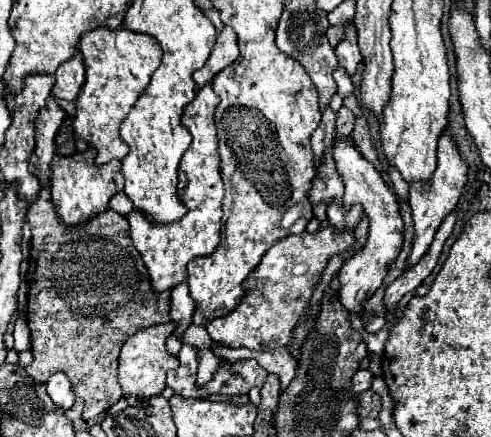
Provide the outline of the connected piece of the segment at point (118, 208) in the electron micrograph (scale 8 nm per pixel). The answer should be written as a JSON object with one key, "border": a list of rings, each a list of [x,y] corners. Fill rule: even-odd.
{"border":[[[118,193],[118,195],[114,195],[110,199],[110,209],[116,211],[116,213],[120,213],[120,215],[128,215],[134,209],[134,205],[130,203],[130,199],[124,193]]]}

